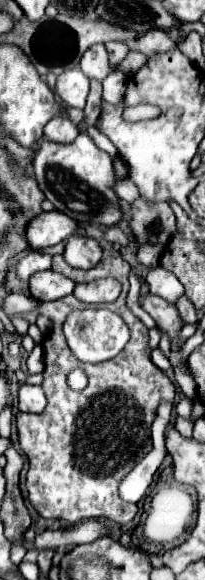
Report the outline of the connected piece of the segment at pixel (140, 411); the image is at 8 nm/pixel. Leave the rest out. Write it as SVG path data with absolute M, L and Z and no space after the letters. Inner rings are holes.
M53 256L51 270L61 272L75 282L93 282L107 276L117 278L125 292L121 292L117 302L105 306L117 312L131 328L131 342L127 342L125 350L111 360L83 364L67 348L63 336L63 322L69 312L79 310L79 300L75 296L67 296L57 302L41 304L41 314L53 320L53 330L43 340L45 380L41 386L49 404L43 414L17 414L19 444L29 458L29 502L43 518L63 518L69 524L89 518L105 518L107 522L123 526L135 518L137 506L123 502L117 486L121 478L131 472L133 466L153 448L151 422L155 418L155 410L161 400L175 400L177 392L163 370L159 370L153 362L143 362L145 358L149 360L151 354L147 346L149 328L143 326L143 322L131 314L125 304L125 294L129 292L129 264L121 256L103 258L93 270L75 270L63 264L61 256ZM77 366L89 376L89 386L83 392L73 392L67 386L67 372Z

